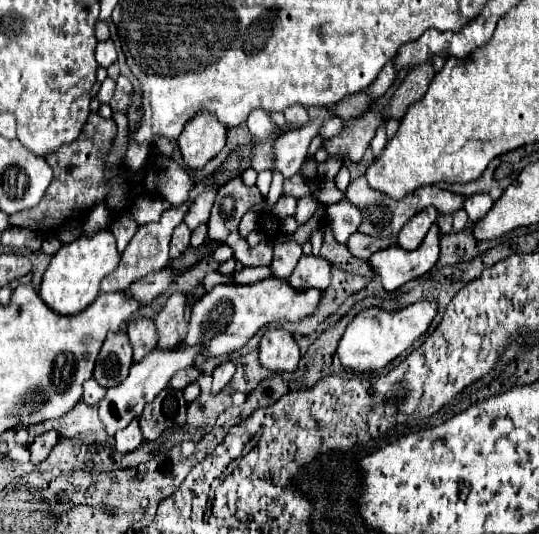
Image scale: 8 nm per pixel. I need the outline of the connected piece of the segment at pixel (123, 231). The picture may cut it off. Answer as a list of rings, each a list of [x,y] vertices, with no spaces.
[[[119,216],[119,218],[113,222],[111,232],[113,232],[115,238],[117,238],[117,250],[123,252],[123,250],[127,248],[127,244],[131,242],[133,234],[137,232],[137,224],[135,224],[135,220],[133,220],[131,216]]]

